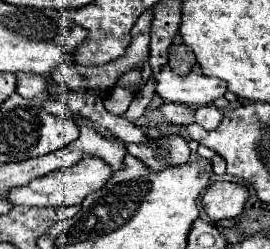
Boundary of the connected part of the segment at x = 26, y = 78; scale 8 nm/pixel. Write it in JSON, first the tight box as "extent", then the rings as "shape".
{"extent":[16,75,54,99],"shape":[[[16,75],[16,79],[18,79],[16,93],[26,99],[34,99],[42,93],[48,93],[48,85],[54,83],[52,77],[44,77],[44,75]]]}

